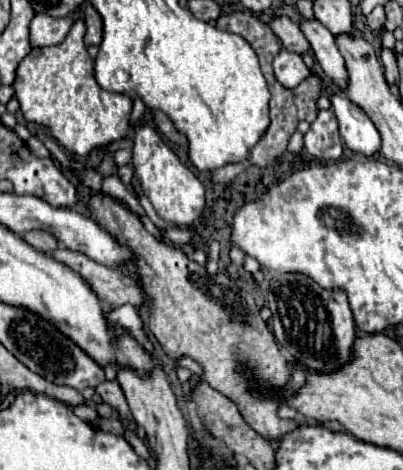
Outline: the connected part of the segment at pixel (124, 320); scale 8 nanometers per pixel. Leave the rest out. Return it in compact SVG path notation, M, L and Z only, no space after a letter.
M122 305L122 307L118 307L116 311L110 311L110 313L108 313L108 319L110 319L112 323L116 323L116 325L126 327L146 349L152 351L152 343L148 341L148 337L144 335L144 329L142 329L142 319L140 319L138 311L136 311L132 305Z

